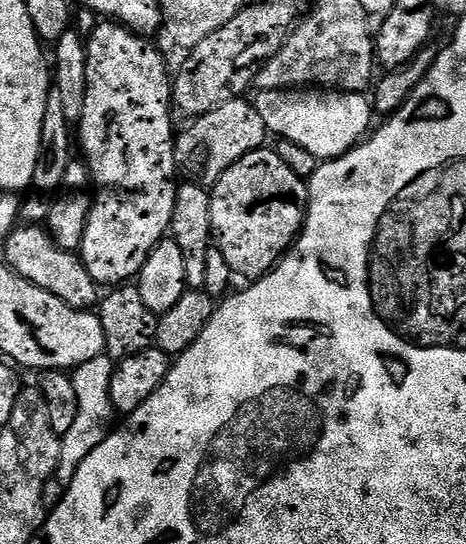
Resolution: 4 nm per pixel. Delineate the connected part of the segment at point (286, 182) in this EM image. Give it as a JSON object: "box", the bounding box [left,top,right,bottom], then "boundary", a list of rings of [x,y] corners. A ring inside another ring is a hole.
{"box":[209,148,309,280],"boundary":[[[262,148],[252,150],[243,160],[239,160],[218,180],[209,195],[211,200],[211,224],[216,249],[223,252],[230,270],[234,275],[241,274],[248,280],[262,278],[268,274],[297,240],[301,227],[305,225],[305,215],[309,212],[309,188],[306,179],[295,176],[287,164],[277,154],[276,149]]]}

